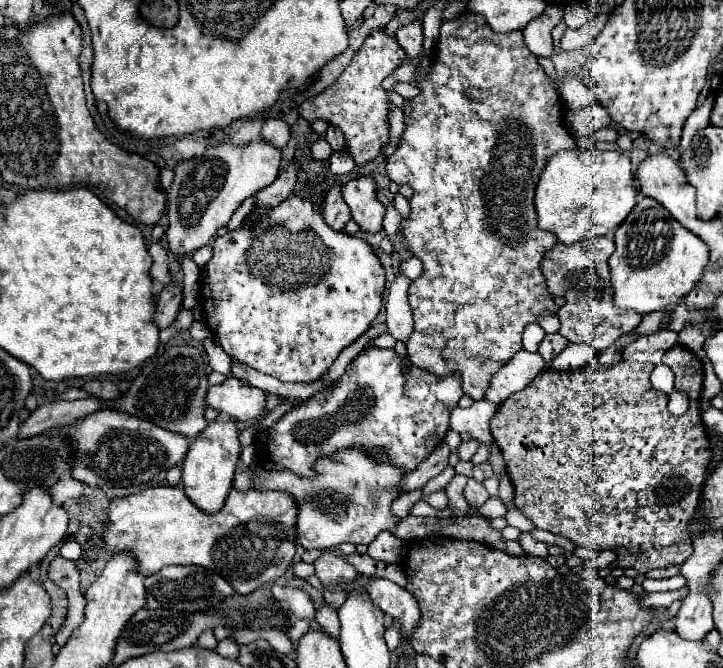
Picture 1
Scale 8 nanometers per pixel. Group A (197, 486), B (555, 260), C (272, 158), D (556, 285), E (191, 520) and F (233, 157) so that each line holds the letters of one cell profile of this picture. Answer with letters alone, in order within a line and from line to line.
A
B D
C F
E

